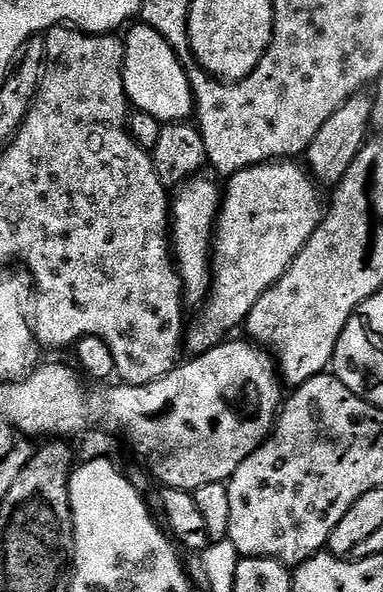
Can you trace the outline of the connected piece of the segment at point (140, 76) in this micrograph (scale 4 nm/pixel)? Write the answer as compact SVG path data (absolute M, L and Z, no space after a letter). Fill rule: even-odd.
M144 25L133 26L128 28L129 36L124 36L123 39L125 98L136 110L151 113L151 117L155 117L163 125L188 120L195 111L193 84L191 75L185 72L184 65L177 60L178 52L173 51L169 42L155 29Z

